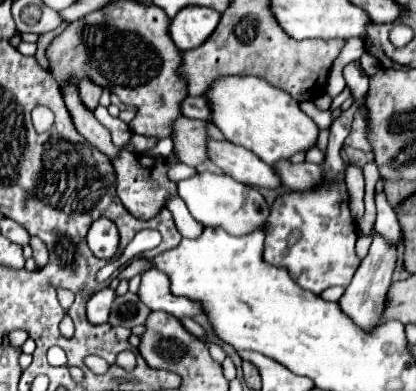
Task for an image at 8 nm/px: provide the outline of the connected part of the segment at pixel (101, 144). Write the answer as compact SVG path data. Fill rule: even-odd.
M68 85L68 89L64 89L64 103L68 107L68 113L72 117L72 123L76 127L76 131L98 151L102 151L104 155L108 155L110 159L116 157L116 153L120 151L114 143L112 143L110 132L94 117L94 113L84 109L84 105L80 105L80 97L78 97L78 87Z

